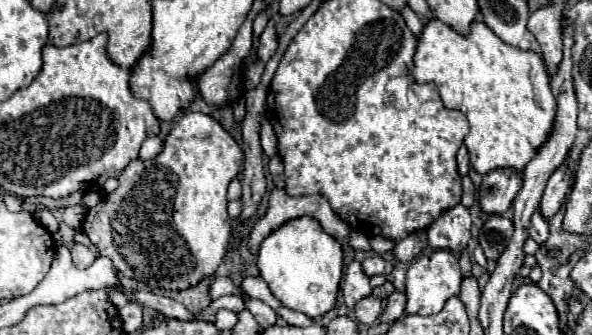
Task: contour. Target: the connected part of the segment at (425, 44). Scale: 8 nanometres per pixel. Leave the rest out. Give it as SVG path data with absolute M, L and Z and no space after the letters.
M436 17L428 19L418 35L412 75L418 83L436 83L444 107L458 109L468 117L470 133L466 135L464 145L468 147L472 167L482 175L498 167L512 167L522 171L552 131L556 99L552 95L550 77L542 57L500 41L500 37L496 37L496 33L492 33L492 29L488 29L488 25L484 25L480 19L472 21L466 35L456 33L450 25Z

